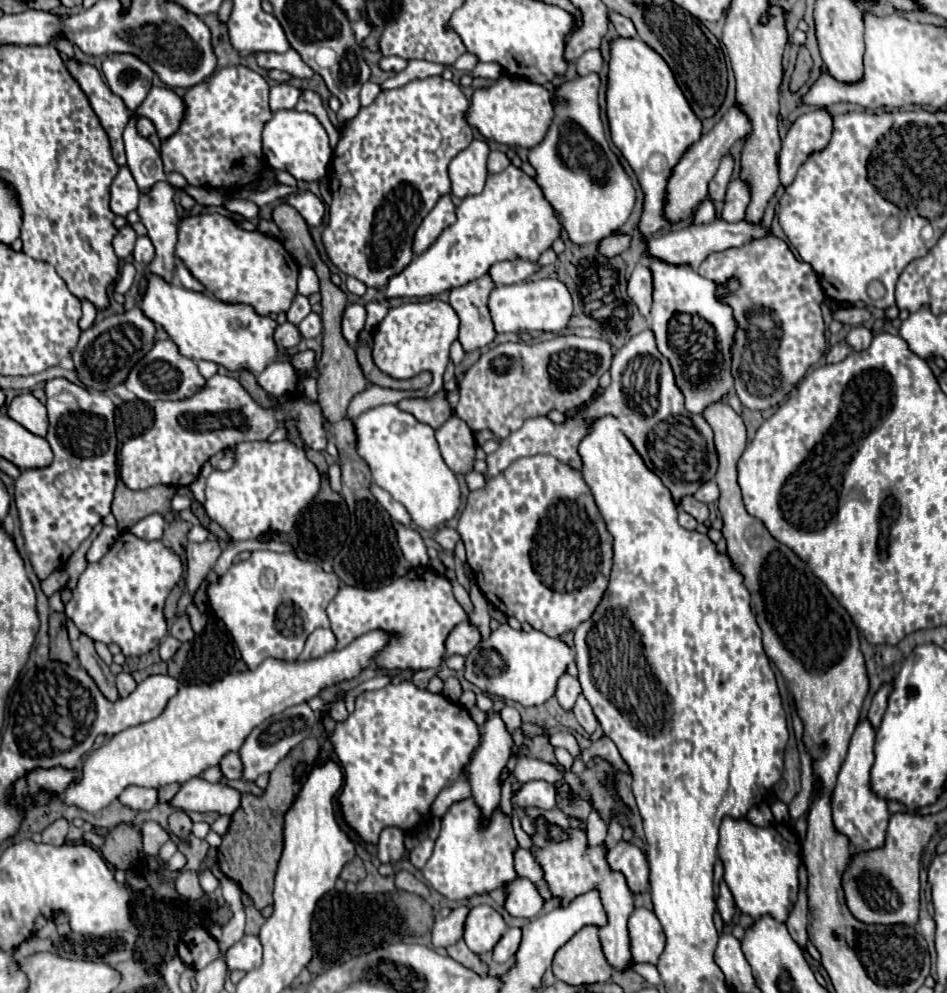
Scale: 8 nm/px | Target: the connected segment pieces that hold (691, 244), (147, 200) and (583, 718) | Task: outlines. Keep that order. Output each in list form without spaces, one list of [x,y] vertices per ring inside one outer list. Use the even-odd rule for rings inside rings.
[[[779,185],[774,196],[771,198],[765,216],[761,218],[761,222],[757,224],[751,224],[747,220],[741,220],[741,222],[725,222],[721,218],[717,218],[713,224],[701,224],[701,226],[685,226],[685,224],[679,224],[675,228],[671,228],[669,232],[661,232],[657,236],[653,236],[653,240],[649,240],[649,246],[647,246],[647,252],[651,256],[661,256],[661,260],[669,260],[669,264],[693,264],[693,268],[697,268],[709,254],[715,254],[715,252],[723,252],[727,248],[739,248],[739,246],[745,246],[749,244],[751,240],[755,238],[763,238],[771,232],[772,220],[775,216],[775,207],[779,202],[781,196],[785,192],[785,187]]]
[[[161,182],[157,184],[157,188],[153,188],[153,192],[149,192],[149,196],[141,196],[139,200],[139,216],[141,216],[141,222],[145,224],[147,232],[149,232],[149,238],[155,246],[155,258],[145,266],[145,272],[141,276],[141,282],[139,282],[139,296],[145,294],[147,290],[147,276],[155,274],[159,278],[163,278],[165,282],[173,282],[175,280],[175,244],[177,244],[177,212],[175,212],[175,202],[173,202],[173,186],[169,182]]]
[[[583,696],[577,698],[577,704],[575,704],[575,708],[573,708],[573,714],[575,714],[577,722],[585,728],[587,734],[593,734],[593,732],[597,730],[597,726],[599,726],[599,724],[597,724],[597,718],[593,716],[593,710],[591,710],[589,702],[587,702]]]

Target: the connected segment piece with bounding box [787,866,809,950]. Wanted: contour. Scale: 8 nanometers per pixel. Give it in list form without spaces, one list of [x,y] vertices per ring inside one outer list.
[[[801,866],[801,872],[799,872],[799,880],[801,880],[801,892],[799,892],[799,898],[797,898],[797,904],[793,908],[793,912],[789,914],[789,920],[787,920],[787,930],[791,934],[791,938],[799,944],[799,948],[807,950],[807,872],[805,872],[805,866]]]

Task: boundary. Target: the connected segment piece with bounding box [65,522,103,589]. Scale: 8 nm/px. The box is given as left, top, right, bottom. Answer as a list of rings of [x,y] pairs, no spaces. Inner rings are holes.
[[[102,522],[97,524],[91,533],[90,538],[87,538],[81,546],[79,546],[79,550],[65,562],[65,570],[69,576],[66,585],[69,585],[70,589],[73,589],[73,586],[77,584],[77,578],[79,578],[79,574],[85,570],[85,564],[87,564],[87,560],[85,560],[85,552],[87,552],[87,548],[91,546],[93,540],[96,536],[101,532],[103,528]]]

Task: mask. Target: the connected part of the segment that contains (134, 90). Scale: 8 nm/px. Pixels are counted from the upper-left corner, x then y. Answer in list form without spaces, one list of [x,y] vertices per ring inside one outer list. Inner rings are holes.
[[[111,54],[103,62],[103,74],[113,94],[117,94],[129,110],[137,110],[151,90],[153,70],[129,54]]]

